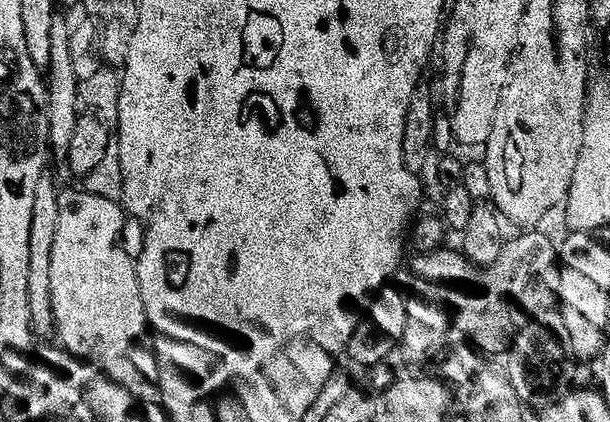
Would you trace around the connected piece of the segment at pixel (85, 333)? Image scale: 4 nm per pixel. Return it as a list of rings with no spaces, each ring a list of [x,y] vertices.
[[[79,188],[60,191],[61,222],[57,222],[57,238],[53,241],[51,282],[53,285],[53,314],[57,340],[63,351],[91,364],[105,373],[114,384],[121,385],[144,404],[154,404],[159,395],[159,363],[154,347],[146,344],[149,325],[145,302],[141,302],[141,286],[133,256],[123,249],[123,220],[125,212],[116,201],[101,198]]]

